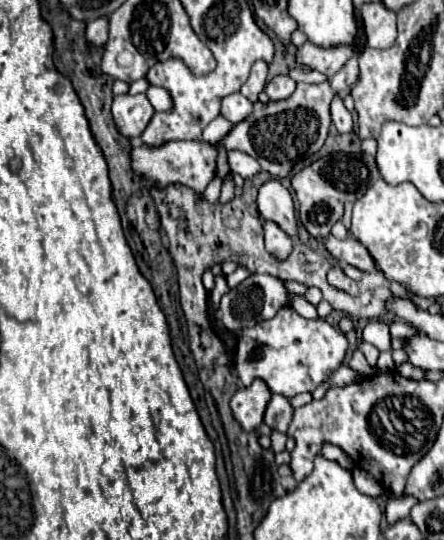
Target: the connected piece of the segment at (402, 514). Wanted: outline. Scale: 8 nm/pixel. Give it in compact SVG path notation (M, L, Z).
M388 498L388 506L386 506L386 520L388 524L396 524L398 520L404 520L410 516L410 510L412 506L418 502L416 498Z

